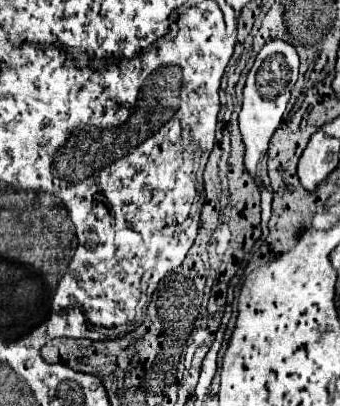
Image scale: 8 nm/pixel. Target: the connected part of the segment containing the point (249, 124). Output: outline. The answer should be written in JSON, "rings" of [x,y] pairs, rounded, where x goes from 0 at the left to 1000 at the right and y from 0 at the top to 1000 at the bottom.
{"rings":[[[794,96],[759,131],[729,190],[724,190],[724,214],[718,214],[718,259],[706,273],[706,328],[724,357],[724,382],[718,382],[718,406],[729,416],[729,426],[759,441],[759,451],[771,456],[771,574],[782,579],[788,564],[788,539],[794,539],[794,500],[800,500],[800,470],[794,470],[794,451],[788,451],[788,426],[782,426],[782,372],[788,372],[788,352],[794,337],[806,333],[806,323],[818,318],[829,283],[841,273],[847,244],[853,244],[853,219],[871,204],[876,190],[876,131],[871,116],[824,101],[824,96]]]}

